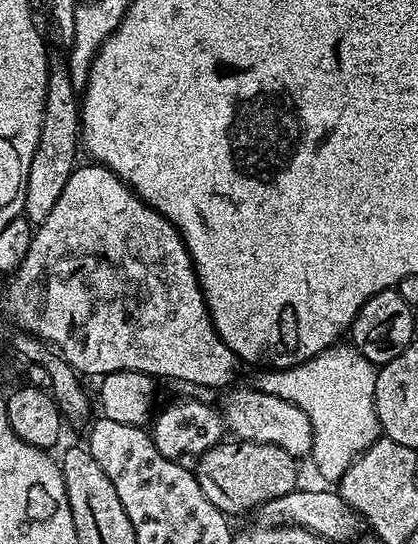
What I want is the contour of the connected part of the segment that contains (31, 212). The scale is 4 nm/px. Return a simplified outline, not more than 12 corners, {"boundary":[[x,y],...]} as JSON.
{"boundary":[[62,63],[26,179],[24,218],[43,223],[78,164],[81,103]]}

